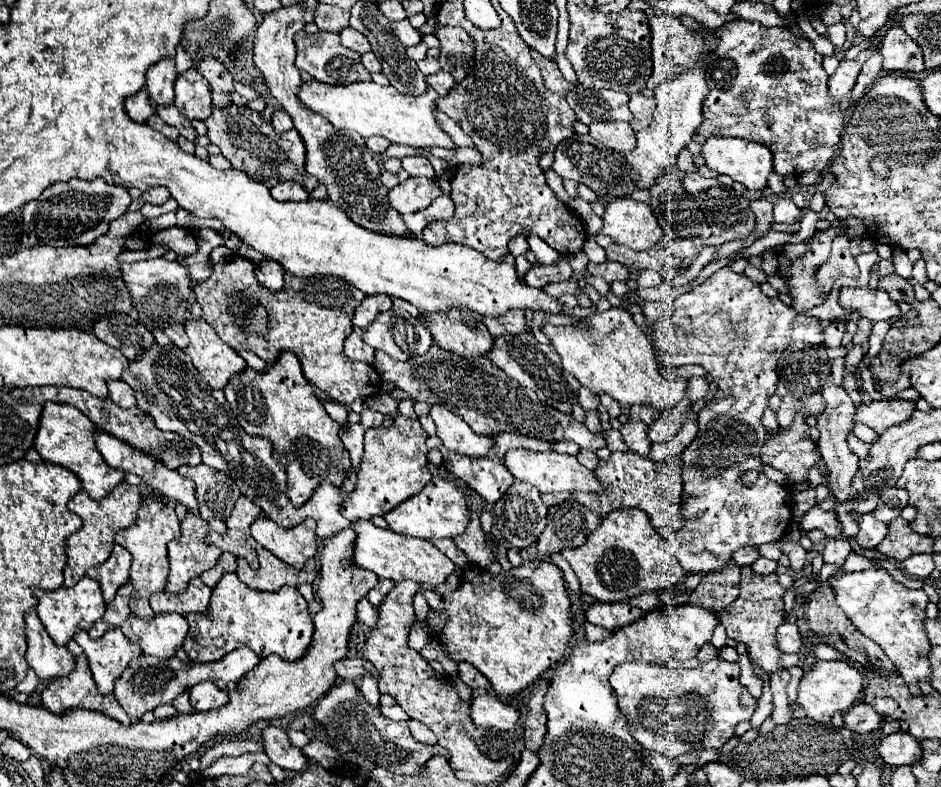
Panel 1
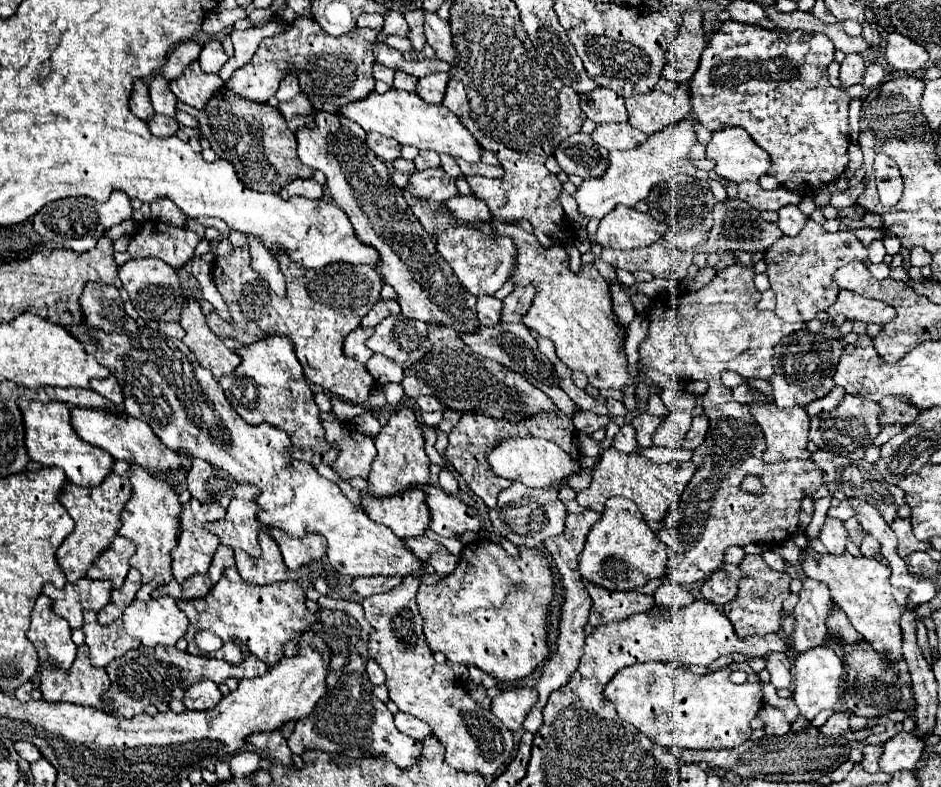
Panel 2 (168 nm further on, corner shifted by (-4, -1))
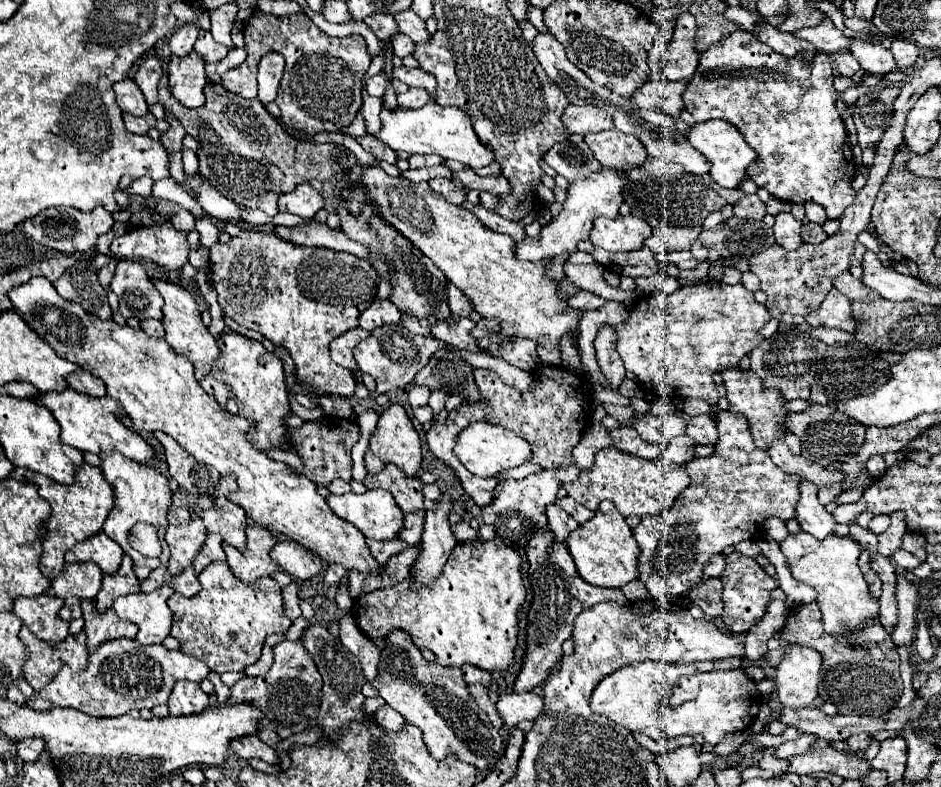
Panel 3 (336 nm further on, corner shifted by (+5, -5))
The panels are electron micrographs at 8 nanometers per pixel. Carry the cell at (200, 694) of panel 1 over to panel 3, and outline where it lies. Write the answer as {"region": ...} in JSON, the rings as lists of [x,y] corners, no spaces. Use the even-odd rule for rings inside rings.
{"region":[[[177,681],[167,707],[171,715],[197,715],[209,707],[209,695],[195,681]]]}

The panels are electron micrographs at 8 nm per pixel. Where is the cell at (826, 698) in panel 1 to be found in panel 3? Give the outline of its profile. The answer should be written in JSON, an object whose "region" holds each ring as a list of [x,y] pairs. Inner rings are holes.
{"region":[[[801,645],[785,647],[785,657],[775,675],[777,699],[791,709],[811,707],[819,695],[817,687],[821,681],[821,671],[823,661],[815,649]]]}

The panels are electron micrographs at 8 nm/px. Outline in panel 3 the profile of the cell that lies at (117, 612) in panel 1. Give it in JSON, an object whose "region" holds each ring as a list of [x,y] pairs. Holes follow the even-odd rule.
{"region":[[[123,557],[123,563],[115,575],[105,575],[103,585],[101,585],[101,597],[119,597],[119,595],[129,595],[129,593],[139,593],[139,581],[131,569],[131,559]]]}

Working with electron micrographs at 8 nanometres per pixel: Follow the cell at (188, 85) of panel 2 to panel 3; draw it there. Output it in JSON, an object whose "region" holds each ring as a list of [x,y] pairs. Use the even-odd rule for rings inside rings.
{"region":[[[193,51],[187,57],[171,57],[169,61],[169,93],[185,107],[201,107],[205,103],[203,89],[207,73],[203,59]]]}

